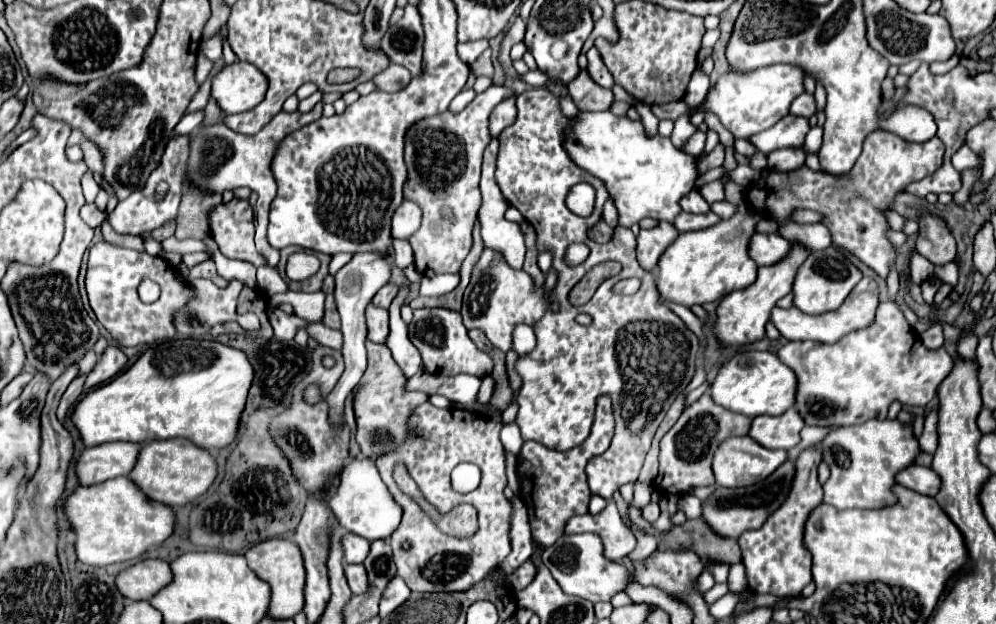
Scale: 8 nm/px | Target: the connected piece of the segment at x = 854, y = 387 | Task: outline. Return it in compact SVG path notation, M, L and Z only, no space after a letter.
M884 301L878 307L876 321L870 329L860 329L854 333L848 333L840 341L826 345L816 341L788 341L780 351L778 359L788 365L796 377L796 411L804 419L806 425L818 425L818 427L842 427L842 425L854 425L868 419L886 419L888 407L894 401L900 401L906 407L912 409L924 409L936 395L936 387L950 373L952 369L952 357L942 349L930 351L922 345L918 335L914 335L914 329L908 325L902 311L892 301Z

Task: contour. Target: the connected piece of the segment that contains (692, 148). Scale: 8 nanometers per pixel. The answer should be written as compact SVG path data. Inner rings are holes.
M696 131L690 139L688 139L688 143L684 143L684 153L690 153L690 155L700 155L702 153L702 149L704 149L704 143L706 143L706 135L702 133L702 131Z

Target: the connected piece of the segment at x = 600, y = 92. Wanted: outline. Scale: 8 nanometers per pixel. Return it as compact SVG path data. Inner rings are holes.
M580 71L580 75L568 85L568 93L580 111L610 111L614 103L612 91L598 87L586 71Z

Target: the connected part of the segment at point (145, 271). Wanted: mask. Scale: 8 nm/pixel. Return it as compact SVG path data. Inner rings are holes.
M106 241L90 247L86 291L96 319L122 347L151 346L153 343L156 345L170 340L170 337L176 335L172 325L174 309L180 309L186 303L186 297L190 297L190 287L176 281L176 273L168 265L168 261L164 261L162 257L152 257L148 253L122 249ZM144 279L156 281L162 289L160 299L152 305L142 303L138 297L138 285Z

